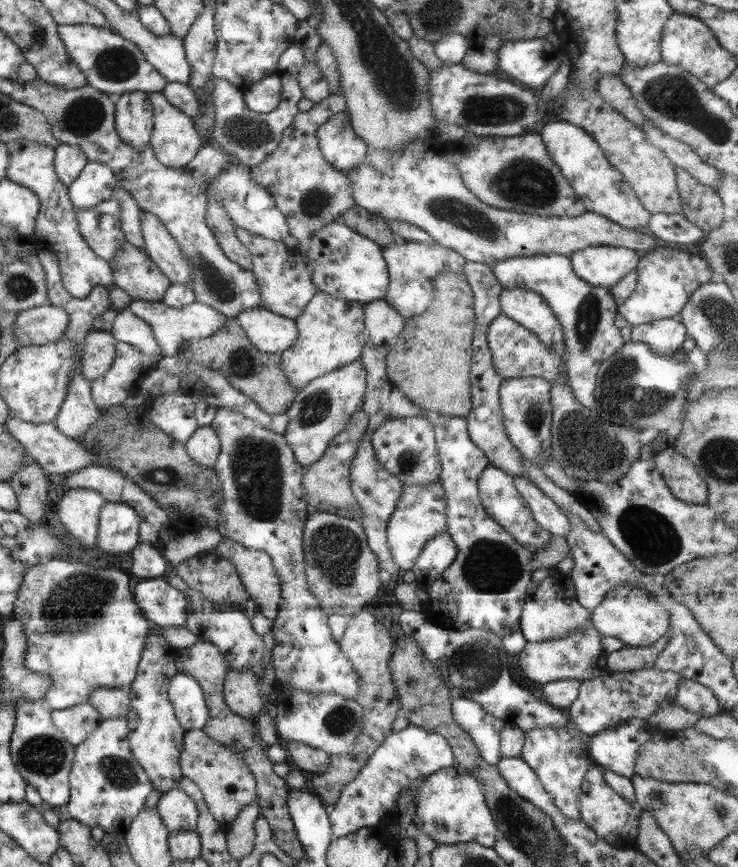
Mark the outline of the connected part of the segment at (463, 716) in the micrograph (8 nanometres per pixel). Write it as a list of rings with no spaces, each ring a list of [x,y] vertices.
[[[456,697],[451,709],[456,724],[472,737],[480,756],[488,764],[496,765],[502,757],[501,732],[507,723],[490,716],[481,704],[468,697]]]

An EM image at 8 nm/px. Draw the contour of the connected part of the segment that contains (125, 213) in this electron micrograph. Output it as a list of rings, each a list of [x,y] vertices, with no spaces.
[[[118,185],[113,192],[113,198],[119,200],[121,206],[121,227],[125,239],[140,252],[146,252],[146,244],[141,229],[141,213],[138,203]]]

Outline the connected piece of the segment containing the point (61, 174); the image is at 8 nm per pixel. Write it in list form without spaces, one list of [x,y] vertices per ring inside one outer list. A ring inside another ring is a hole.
[[[59,143],[53,161],[58,178],[68,187],[80,176],[89,160],[80,147]]]

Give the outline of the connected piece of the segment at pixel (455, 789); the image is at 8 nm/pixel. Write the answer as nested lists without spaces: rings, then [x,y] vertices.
[[[453,764],[449,767],[440,768],[438,772],[432,773],[426,778],[422,787],[416,790],[416,823],[419,826],[419,833],[425,832],[437,844],[464,844],[476,842],[484,848],[492,848],[496,845],[499,834],[492,812],[486,804],[485,792],[478,780],[472,776],[464,767]]]

